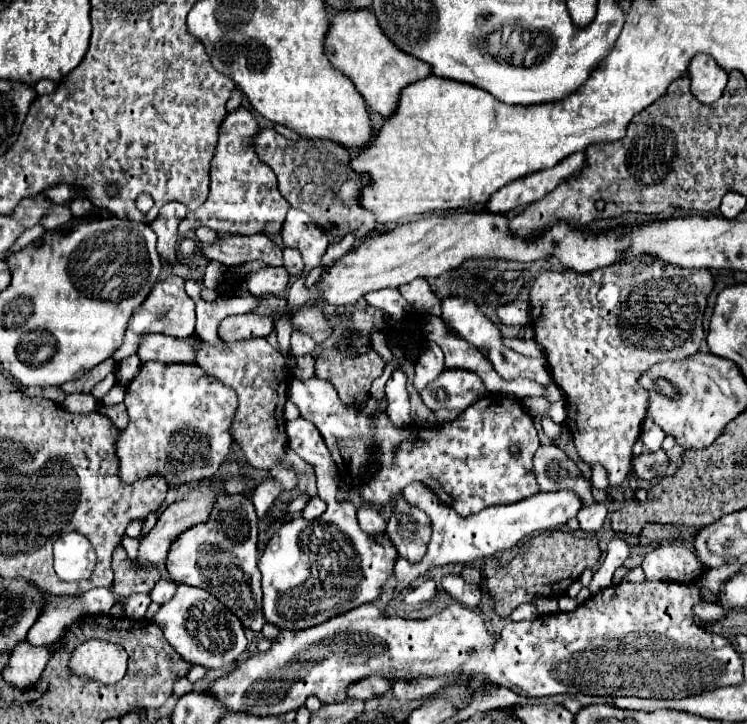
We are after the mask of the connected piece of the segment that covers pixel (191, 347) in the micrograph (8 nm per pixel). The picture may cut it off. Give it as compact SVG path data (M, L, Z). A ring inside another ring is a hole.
M145 335L139 343L137 355L141 363L145 361L161 361L161 363L193 363L195 359L195 341L197 337L187 337L187 339L171 339L167 335Z

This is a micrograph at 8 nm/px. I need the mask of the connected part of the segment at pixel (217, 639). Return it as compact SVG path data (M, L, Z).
M179 585L175 597L163 603L153 615L153 623L159 625L175 651L193 665L203 665L209 669L229 667L247 649L245 631L239 619L227 611L227 607L223 607L223 603L219 603L213 595L191 585Z

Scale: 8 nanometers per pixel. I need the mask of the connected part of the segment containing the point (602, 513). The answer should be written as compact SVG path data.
M603 503L587 505L587 507L583 507L583 509L577 513L579 527L581 527L581 531L585 531L585 533L597 533L599 527L603 525L605 517L607 517L607 507L605 507Z

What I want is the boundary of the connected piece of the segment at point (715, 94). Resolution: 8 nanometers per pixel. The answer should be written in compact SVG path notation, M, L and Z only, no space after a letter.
M697 55L689 65L689 79L691 79L691 93L699 99L699 103L715 103L727 85L729 73L723 71L711 55Z

